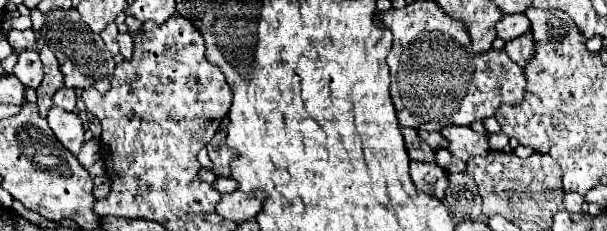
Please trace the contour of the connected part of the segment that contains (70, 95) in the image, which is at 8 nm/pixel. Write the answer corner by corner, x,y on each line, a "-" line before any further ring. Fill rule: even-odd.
60,88
56,94
54,94
54,104
58,106
58,108
64,108
64,110
76,110
76,100
78,100
78,96
76,96
76,90
72,90
72,88

